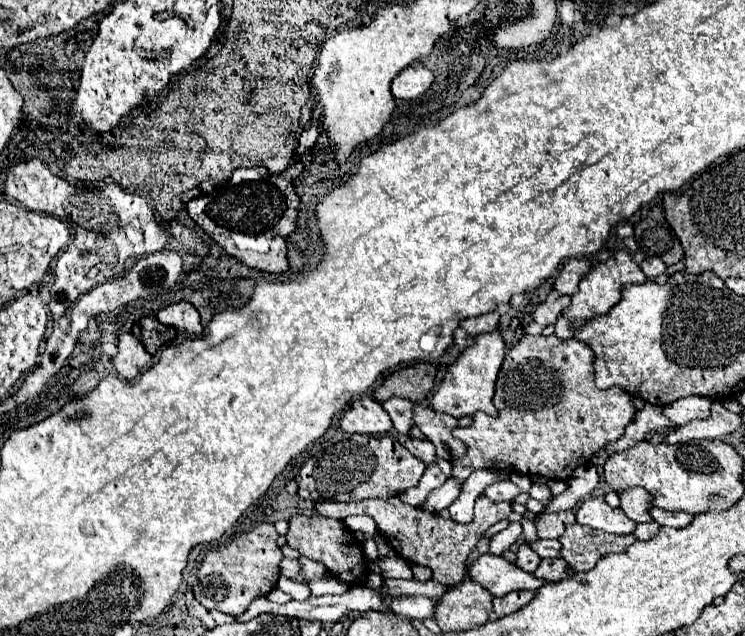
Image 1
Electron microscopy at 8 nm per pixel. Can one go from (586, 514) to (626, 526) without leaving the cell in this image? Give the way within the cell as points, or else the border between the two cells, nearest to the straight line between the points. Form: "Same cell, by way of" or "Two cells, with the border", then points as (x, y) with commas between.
Same cell, by way of (606, 525)

